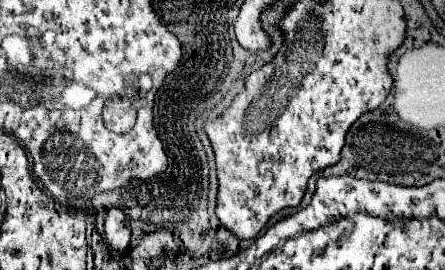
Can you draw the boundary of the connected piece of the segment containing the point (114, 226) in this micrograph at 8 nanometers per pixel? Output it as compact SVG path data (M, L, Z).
M108 208L104 220L104 238L114 250L126 250L130 244L130 226L128 218L120 208Z

